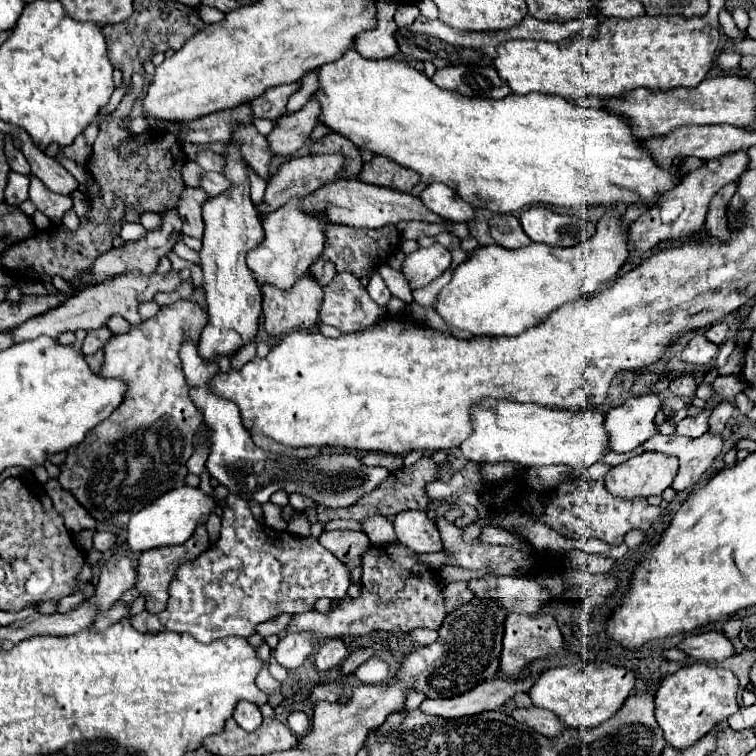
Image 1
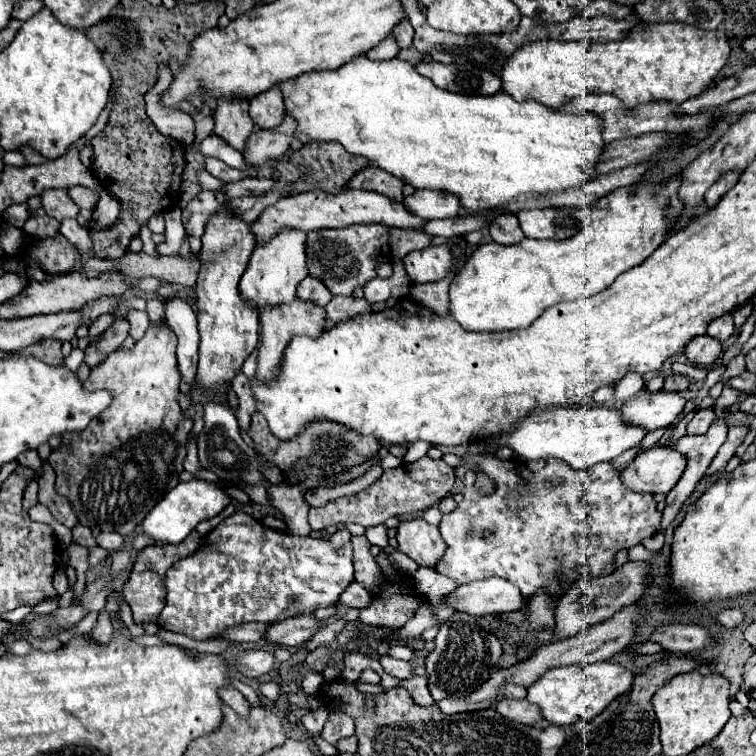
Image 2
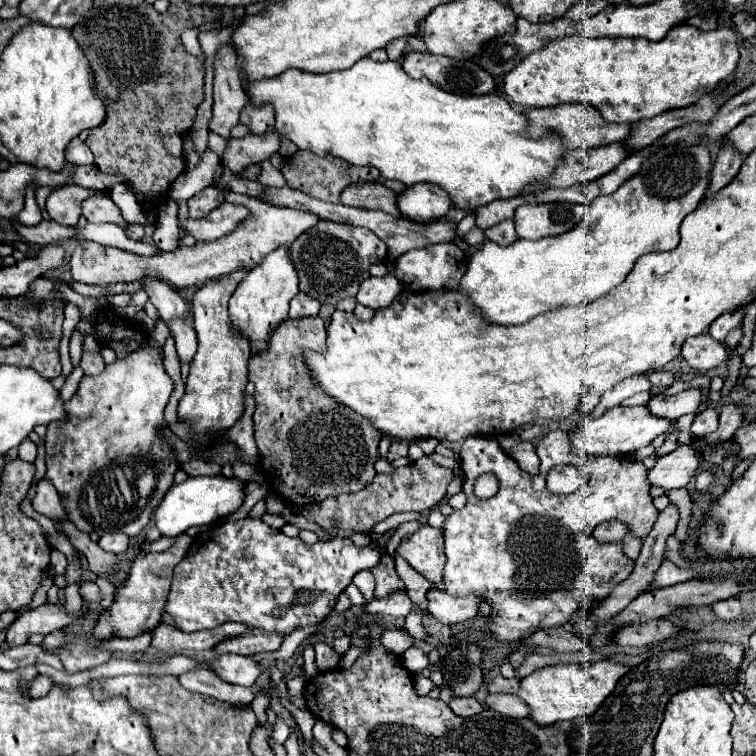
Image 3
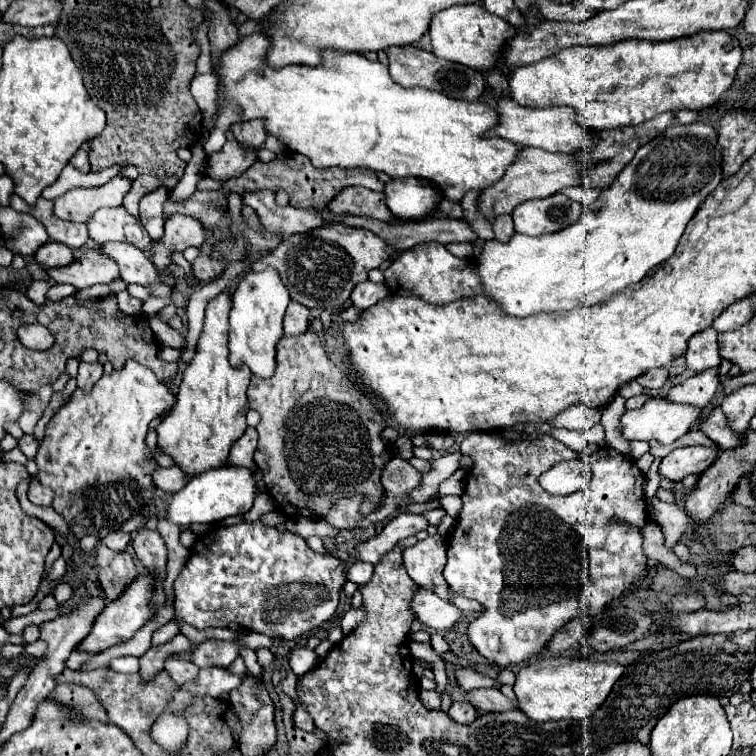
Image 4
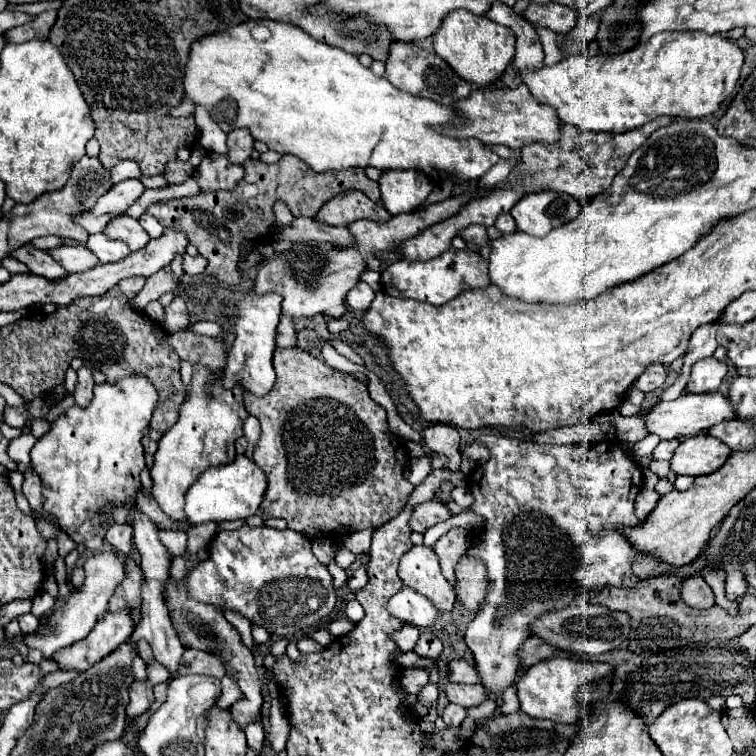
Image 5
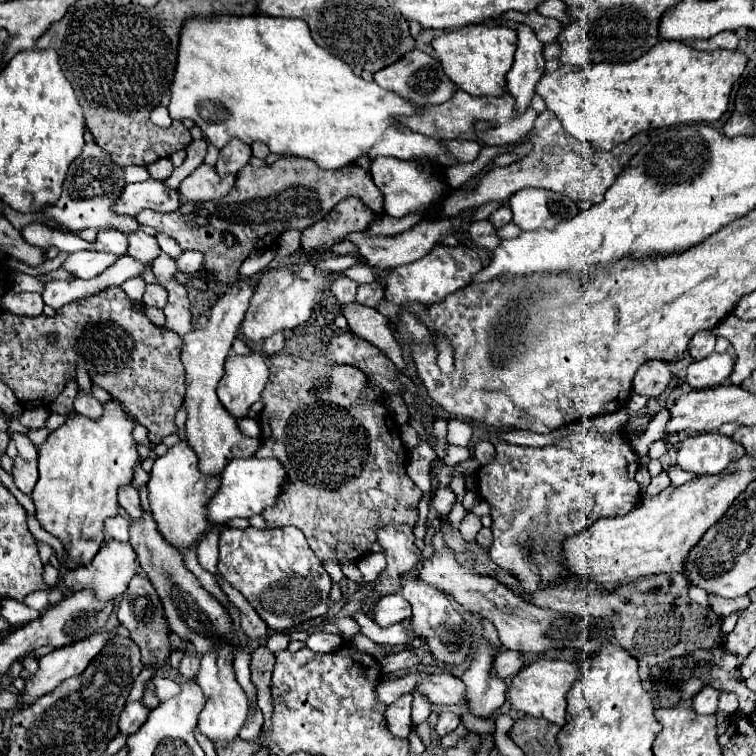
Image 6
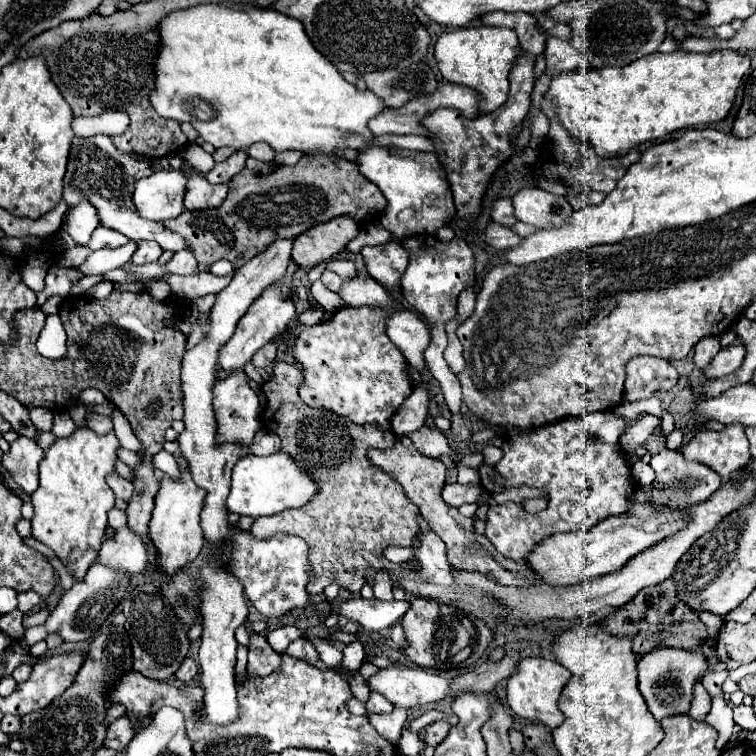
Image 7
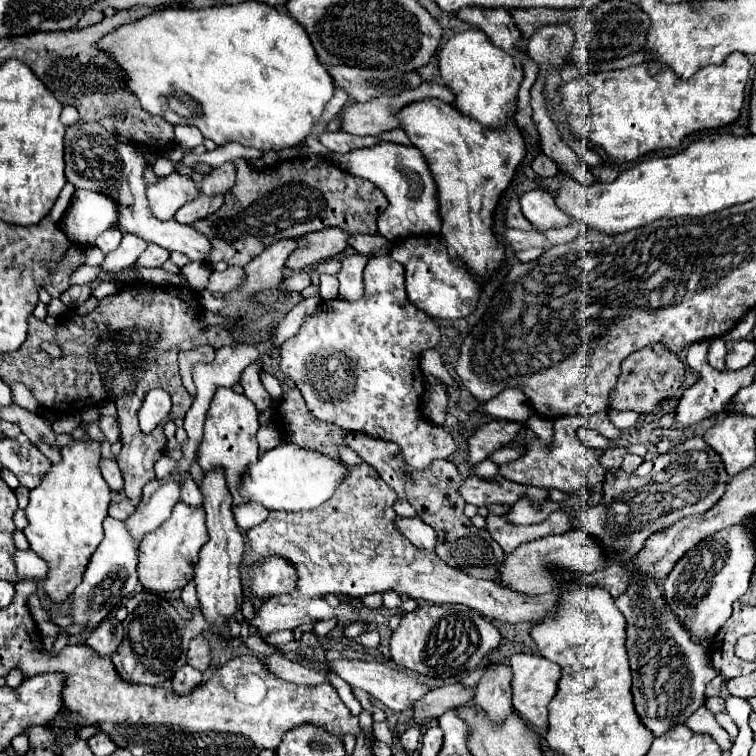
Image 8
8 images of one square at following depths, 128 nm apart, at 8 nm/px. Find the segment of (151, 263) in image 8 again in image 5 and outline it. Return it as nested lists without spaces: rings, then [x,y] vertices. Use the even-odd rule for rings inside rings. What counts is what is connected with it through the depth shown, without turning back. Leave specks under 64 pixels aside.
[[[116,216],[114,220],[110,220],[108,226],[104,228],[104,234],[114,240],[126,242],[132,252],[142,250],[150,240],[150,236],[140,226],[140,222],[134,218],[128,218],[128,216]]]

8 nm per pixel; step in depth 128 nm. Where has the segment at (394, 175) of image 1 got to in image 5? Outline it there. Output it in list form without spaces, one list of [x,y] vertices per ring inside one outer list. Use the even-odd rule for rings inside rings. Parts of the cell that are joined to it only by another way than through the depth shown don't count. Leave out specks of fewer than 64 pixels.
[[[346,190],[328,200],[316,216],[318,222],[328,226],[348,226],[362,218],[374,222],[386,222],[390,220],[390,214],[382,204],[376,204],[370,198],[366,198],[366,194],[358,190]]]

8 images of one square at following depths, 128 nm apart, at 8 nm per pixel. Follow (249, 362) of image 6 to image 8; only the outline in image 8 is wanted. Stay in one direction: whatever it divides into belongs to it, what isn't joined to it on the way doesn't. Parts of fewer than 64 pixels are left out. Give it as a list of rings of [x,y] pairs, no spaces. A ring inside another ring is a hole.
[[[218,388],[214,394],[214,400],[210,404],[210,410],[206,414],[206,424],[204,424],[204,438],[198,448],[198,464],[204,472],[210,470],[224,470],[226,486],[232,494],[234,504],[246,504],[242,496],[238,496],[238,476],[258,460],[258,442],[256,442],[256,432],[258,432],[258,412],[254,404],[242,396],[236,394],[232,388]]]

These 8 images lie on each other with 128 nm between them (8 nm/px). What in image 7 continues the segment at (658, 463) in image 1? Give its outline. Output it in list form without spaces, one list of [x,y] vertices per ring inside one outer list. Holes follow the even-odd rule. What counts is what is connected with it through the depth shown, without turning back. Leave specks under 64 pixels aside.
[[[742,424],[724,426],[722,432],[698,432],[682,448],[686,460],[696,460],[710,466],[722,476],[732,478],[734,472],[746,468],[752,460],[748,438]]]

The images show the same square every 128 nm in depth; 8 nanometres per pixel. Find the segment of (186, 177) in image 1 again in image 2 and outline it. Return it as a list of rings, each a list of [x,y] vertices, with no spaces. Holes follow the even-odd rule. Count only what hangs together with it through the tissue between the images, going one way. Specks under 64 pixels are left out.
[[[206,170],[198,172],[198,180],[203,190],[221,191],[223,188],[223,182],[212,176]]]

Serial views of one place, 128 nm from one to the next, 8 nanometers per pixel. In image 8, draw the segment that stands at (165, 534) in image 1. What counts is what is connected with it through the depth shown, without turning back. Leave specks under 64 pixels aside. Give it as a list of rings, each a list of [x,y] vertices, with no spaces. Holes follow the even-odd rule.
[[[280,442],[278,448],[266,450],[262,458],[248,468],[240,482],[240,494],[250,502],[262,502],[268,510],[312,510],[326,502],[346,476],[348,466],[342,460],[290,442]]]

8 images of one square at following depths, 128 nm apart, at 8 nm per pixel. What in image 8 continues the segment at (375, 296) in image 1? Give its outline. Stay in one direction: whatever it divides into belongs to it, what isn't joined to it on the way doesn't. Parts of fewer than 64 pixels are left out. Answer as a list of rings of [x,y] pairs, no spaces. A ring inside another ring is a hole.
[[[330,274],[320,276],[320,296],[324,300],[338,296],[338,278],[336,276],[330,276]]]

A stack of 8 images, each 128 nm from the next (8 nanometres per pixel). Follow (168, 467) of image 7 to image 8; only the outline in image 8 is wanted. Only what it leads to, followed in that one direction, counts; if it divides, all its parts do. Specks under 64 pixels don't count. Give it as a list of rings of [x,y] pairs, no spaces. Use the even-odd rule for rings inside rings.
[[[190,474],[182,480],[182,502],[192,504],[192,506],[202,506],[202,494],[198,486],[192,482]]]

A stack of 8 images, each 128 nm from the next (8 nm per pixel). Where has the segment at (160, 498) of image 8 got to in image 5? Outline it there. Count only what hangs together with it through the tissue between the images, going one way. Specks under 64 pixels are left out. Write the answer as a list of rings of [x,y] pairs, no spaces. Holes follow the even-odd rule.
[[[100,552],[90,556],[84,562],[84,572],[86,578],[82,582],[82,586],[76,590],[76,594],[70,594],[70,598],[66,600],[66,604],[62,608],[58,608],[48,620],[48,628],[54,630],[52,636],[44,636],[44,638],[36,638],[36,636],[26,636],[26,644],[30,648],[38,648],[42,652],[44,658],[52,658],[52,654],[64,646],[70,646],[78,640],[82,640],[84,636],[88,636],[88,632],[94,628],[98,614],[104,614],[108,610],[108,600],[114,594],[114,588],[124,580],[124,564],[122,564],[122,556],[114,554],[114,552]]]

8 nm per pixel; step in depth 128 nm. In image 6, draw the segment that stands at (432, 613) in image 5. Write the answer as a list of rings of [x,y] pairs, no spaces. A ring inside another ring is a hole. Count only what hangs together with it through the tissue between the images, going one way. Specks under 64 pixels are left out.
[[[388,594],[382,596],[378,602],[374,602],[372,614],[374,614],[374,622],[380,628],[388,628],[392,624],[400,624],[402,620],[408,620],[412,616],[412,608],[402,598],[402,594]]]

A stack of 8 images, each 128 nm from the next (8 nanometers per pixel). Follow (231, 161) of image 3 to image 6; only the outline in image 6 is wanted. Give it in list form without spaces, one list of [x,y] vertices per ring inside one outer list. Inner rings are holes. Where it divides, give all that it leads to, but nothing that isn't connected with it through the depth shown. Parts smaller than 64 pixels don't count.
[[[202,164],[188,178],[184,178],[178,192],[182,194],[184,200],[206,202],[206,200],[218,200],[226,196],[226,192],[230,192],[232,186],[234,186],[234,176],[218,178],[212,166]]]

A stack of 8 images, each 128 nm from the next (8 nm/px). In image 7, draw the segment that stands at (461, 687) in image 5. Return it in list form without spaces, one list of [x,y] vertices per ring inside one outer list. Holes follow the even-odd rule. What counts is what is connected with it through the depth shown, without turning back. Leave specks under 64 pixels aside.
[[[380,668],[366,680],[372,692],[382,694],[396,708],[418,708],[448,696],[450,680],[422,668]]]

